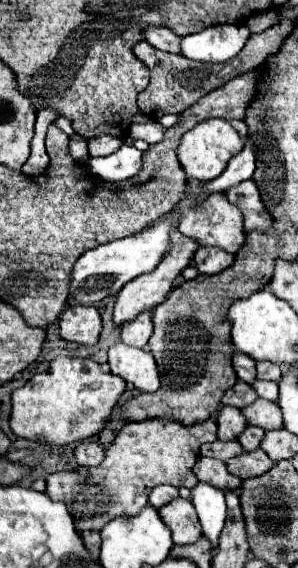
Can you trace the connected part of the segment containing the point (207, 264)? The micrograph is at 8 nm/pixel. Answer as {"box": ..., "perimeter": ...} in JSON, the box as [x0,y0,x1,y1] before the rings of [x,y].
{"box":[194,247,234,275],"perimeter":[[[198,247],[194,265],[204,275],[216,275],[234,263],[234,255],[216,247]]]}

